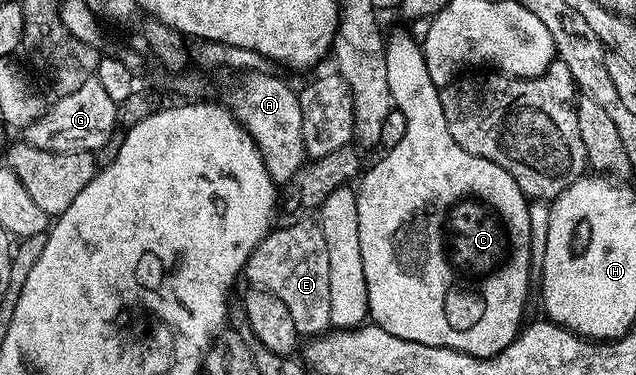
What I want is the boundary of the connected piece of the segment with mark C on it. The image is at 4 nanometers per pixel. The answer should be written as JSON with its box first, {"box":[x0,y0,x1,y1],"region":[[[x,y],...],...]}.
{"box":[357,32,533,356],"region":[[[395,32],[386,37],[385,43],[387,45],[387,53],[385,54],[385,70],[389,70],[389,90],[391,91],[391,98],[394,107],[400,108],[405,114],[405,138],[401,142],[397,142],[397,146],[386,149],[385,154],[375,165],[372,166],[371,171],[364,171],[361,176],[361,183],[357,186],[357,222],[359,223],[359,233],[361,234],[361,258],[365,262],[365,286],[371,291],[369,294],[369,306],[367,311],[370,319],[374,323],[379,324],[385,330],[389,330],[389,334],[393,334],[397,338],[405,338],[406,340],[419,340],[425,346],[437,346],[438,348],[452,348],[458,352],[464,352],[470,356],[495,356],[499,352],[505,350],[505,346],[509,346],[515,341],[516,336],[521,331],[521,325],[524,323],[523,311],[527,308],[527,295],[533,289],[533,283],[530,280],[530,232],[529,232],[529,210],[528,197],[523,195],[523,191],[517,186],[517,182],[513,182],[513,178],[505,170],[501,170],[501,166],[497,166],[497,162],[489,162],[489,158],[481,158],[477,154],[469,154],[469,150],[461,150],[461,146],[457,146],[457,142],[453,142],[453,134],[449,134],[449,126],[445,126],[445,114],[441,110],[441,98],[439,97],[439,87],[433,82],[433,78],[429,78],[429,66],[425,66],[427,53],[407,32]]]}

